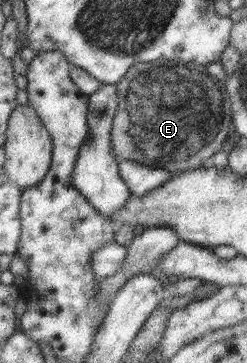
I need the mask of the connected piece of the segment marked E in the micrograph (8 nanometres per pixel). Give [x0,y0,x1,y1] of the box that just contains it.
[110,61,231,173]

